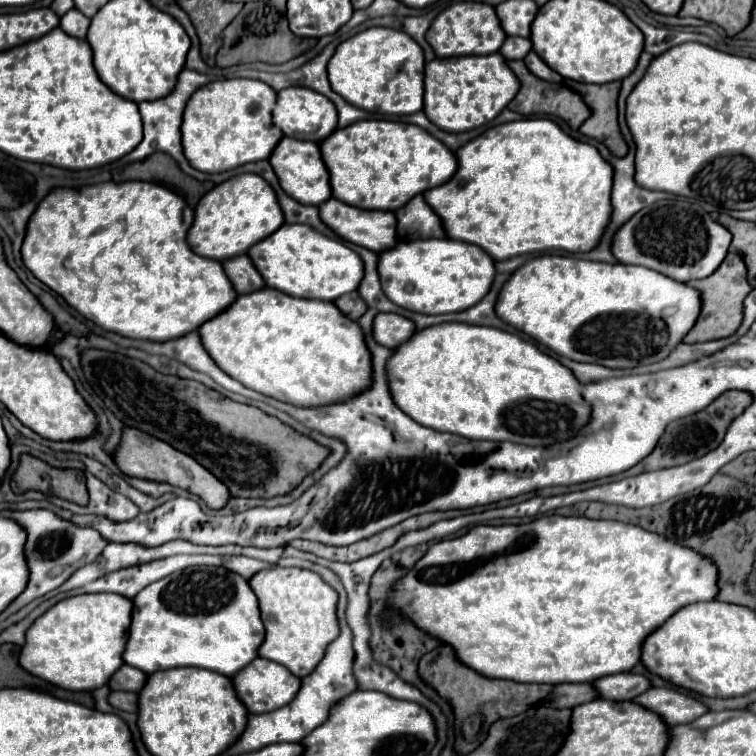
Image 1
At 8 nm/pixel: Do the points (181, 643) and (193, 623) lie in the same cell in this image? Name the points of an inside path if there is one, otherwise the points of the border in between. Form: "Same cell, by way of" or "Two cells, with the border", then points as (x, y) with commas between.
Same cell, by way of (189, 642)

